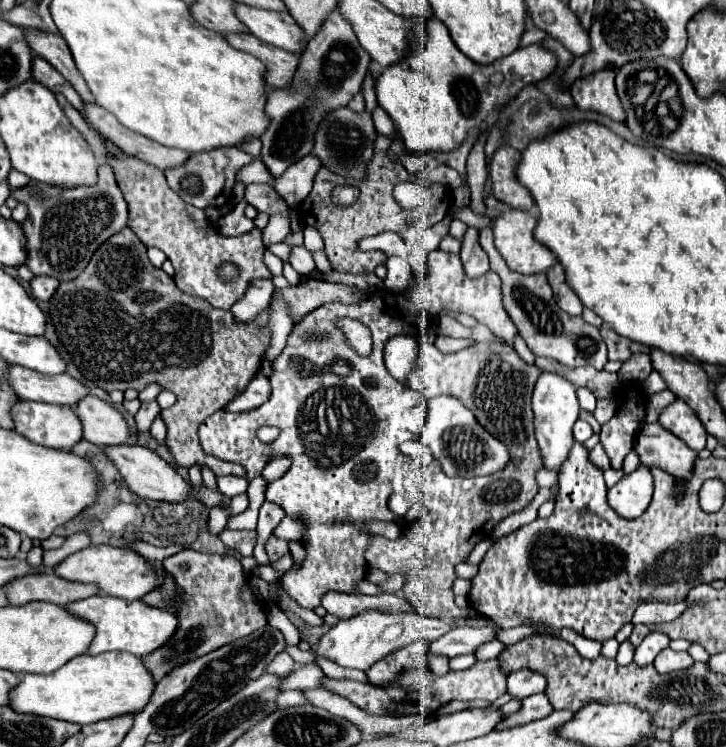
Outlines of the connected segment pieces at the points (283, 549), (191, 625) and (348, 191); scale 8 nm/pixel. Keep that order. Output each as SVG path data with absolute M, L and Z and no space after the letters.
M271 536L271 538L267 540L267 544L265 544L265 550L267 550L271 562L275 562L277 558L281 558L281 556L289 553L289 544L287 540L279 540L279 538Z
M181 550L165 558L163 566L169 574L173 574L177 586L181 588L183 604L177 612L179 624L175 634L161 648L143 658L143 664L155 682L191 658L201 658L225 644L249 636L253 630L267 624L265 604L257 602L255 596L251 596L247 576L243 574L243 568L235 556Z
M349 184L335 186L333 192L331 192L331 198L339 206L351 206L359 198L359 188L357 186L349 186Z

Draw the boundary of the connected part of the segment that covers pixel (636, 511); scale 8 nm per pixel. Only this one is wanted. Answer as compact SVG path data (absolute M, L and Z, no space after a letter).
M639 464L637 470L625 474L613 488L607 492L609 506L623 518L639 518L653 494L653 478L647 466Z

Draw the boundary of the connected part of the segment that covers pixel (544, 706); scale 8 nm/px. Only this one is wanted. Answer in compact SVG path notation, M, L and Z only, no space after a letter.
M541 692L541 694L533 694L529 698L525 698L521 702L521 710L511 714L511 716L505 716L501 724L497 724L497 730L503 730L503 728L511 728L511 726L521 726L521 724L527 724L527 722L533 722L533 720L541 720L545 716L549 716L553 712L551 708L551 702L547 700L547 696Z

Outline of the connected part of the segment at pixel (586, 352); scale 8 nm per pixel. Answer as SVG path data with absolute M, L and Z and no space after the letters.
M491 228L481 230L481 246L489 256L491 270L499 274L503 282L503 304L511 318L511 322L517 326L517 334L527 342L529 350L535 356L547 356L553 358L565 366L587 366L591 364L597 370L603 370L607 364L607 346L605 340L599 334L599 328L587 324L581 316L571 316L563 312L557 302L553 300L551 286L547 284L545 274L519 274L507 268L501 254L493 248L491 240Z

